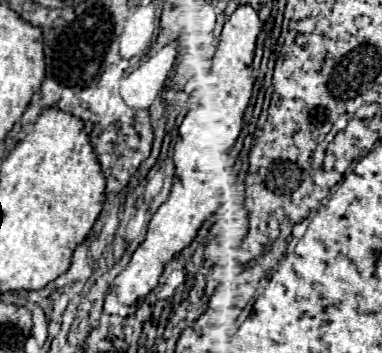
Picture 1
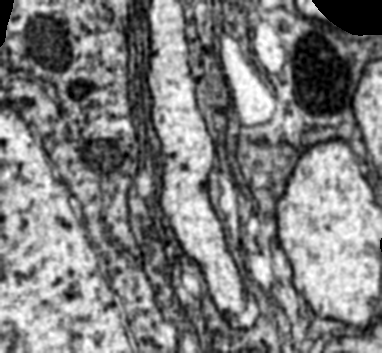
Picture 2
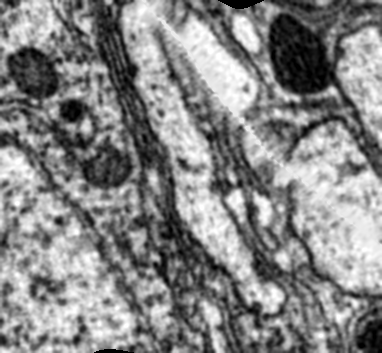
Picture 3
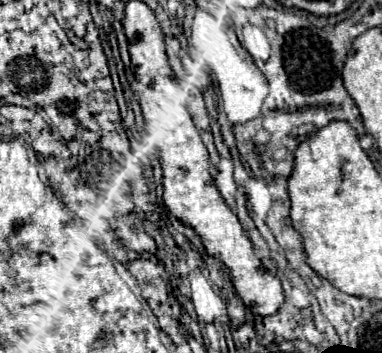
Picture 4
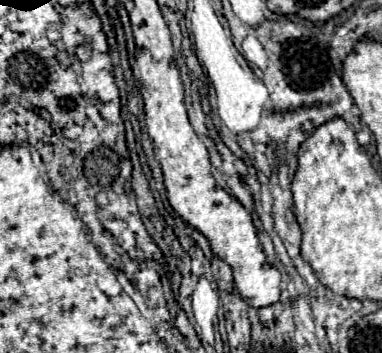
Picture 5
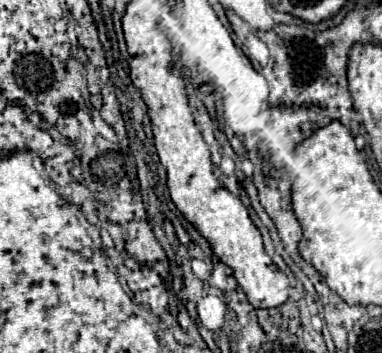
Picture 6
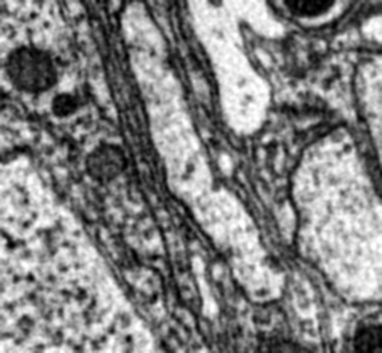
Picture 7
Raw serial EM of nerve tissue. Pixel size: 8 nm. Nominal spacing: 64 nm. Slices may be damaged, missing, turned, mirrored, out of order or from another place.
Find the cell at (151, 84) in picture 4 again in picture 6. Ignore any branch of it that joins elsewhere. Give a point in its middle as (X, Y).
(224, 221)

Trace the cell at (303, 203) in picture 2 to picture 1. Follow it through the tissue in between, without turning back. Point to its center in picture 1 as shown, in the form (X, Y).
(49, 192)

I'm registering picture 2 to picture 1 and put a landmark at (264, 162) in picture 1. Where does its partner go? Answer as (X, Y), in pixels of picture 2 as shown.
(121, 146)

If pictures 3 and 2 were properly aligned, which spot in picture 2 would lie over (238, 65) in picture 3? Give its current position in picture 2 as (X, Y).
(259, 83)

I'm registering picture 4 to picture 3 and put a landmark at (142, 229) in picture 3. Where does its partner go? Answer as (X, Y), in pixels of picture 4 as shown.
(132, 223)

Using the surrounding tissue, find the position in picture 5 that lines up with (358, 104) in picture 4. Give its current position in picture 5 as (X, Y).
(354, 99)

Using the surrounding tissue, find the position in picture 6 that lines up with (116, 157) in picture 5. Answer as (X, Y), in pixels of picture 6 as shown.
(122, 161)

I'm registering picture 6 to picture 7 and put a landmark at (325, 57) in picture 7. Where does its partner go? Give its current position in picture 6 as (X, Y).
(322, 54)

